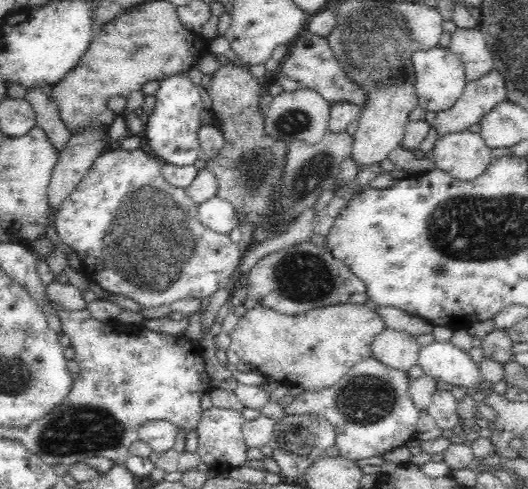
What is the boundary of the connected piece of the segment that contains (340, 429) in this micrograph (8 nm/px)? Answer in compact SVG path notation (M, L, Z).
M371 356L353 365L333 386L319 391L299 392L290 405L283 408L286 415L323 415L335 427L335 445L341 456L351 460L383 455L404 446L416 436L421 410L409 395L406 371L387 366Z

